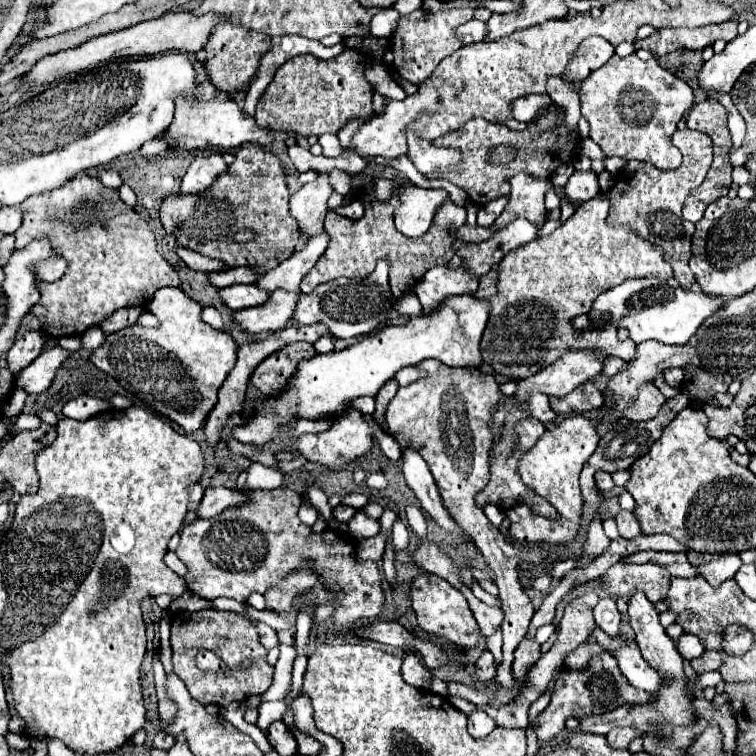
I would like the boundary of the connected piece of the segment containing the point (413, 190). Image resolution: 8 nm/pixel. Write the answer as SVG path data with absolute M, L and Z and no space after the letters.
M377 179L375 195L379 201L389 203L393 195L399 195L399 207L395 209L395 227L407 237L421 237L427 233L435 213L449 197L445 189L423 189L409 179Z

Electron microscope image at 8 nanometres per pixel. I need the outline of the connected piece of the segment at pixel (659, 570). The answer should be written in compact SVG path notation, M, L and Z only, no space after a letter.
M617 563L613 565L605 575L603 575L603 585L607 587L607 595L611 597L623 597L629 595L633 589L645 591L645 595L657 603L663 601L671 581L669 581L669 571L661 565L653 563Z

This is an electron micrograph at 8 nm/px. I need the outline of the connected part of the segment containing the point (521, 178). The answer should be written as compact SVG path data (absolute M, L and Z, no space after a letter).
M519 173L511 179L511 201L505 207L505 213L493 223L497 229L505 227L509 221L517 217L531 219L533 223L543 223L545 209L545 193L551 189L551 181L547 177L531 177L527 173Z

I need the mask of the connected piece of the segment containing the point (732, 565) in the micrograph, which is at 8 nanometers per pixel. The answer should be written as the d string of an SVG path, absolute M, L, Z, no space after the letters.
M723 555L719 559L713 559L707 565L699 565L699 571L711 585L719 585L725 579L733 579L740 565L742 560L739 555Z

